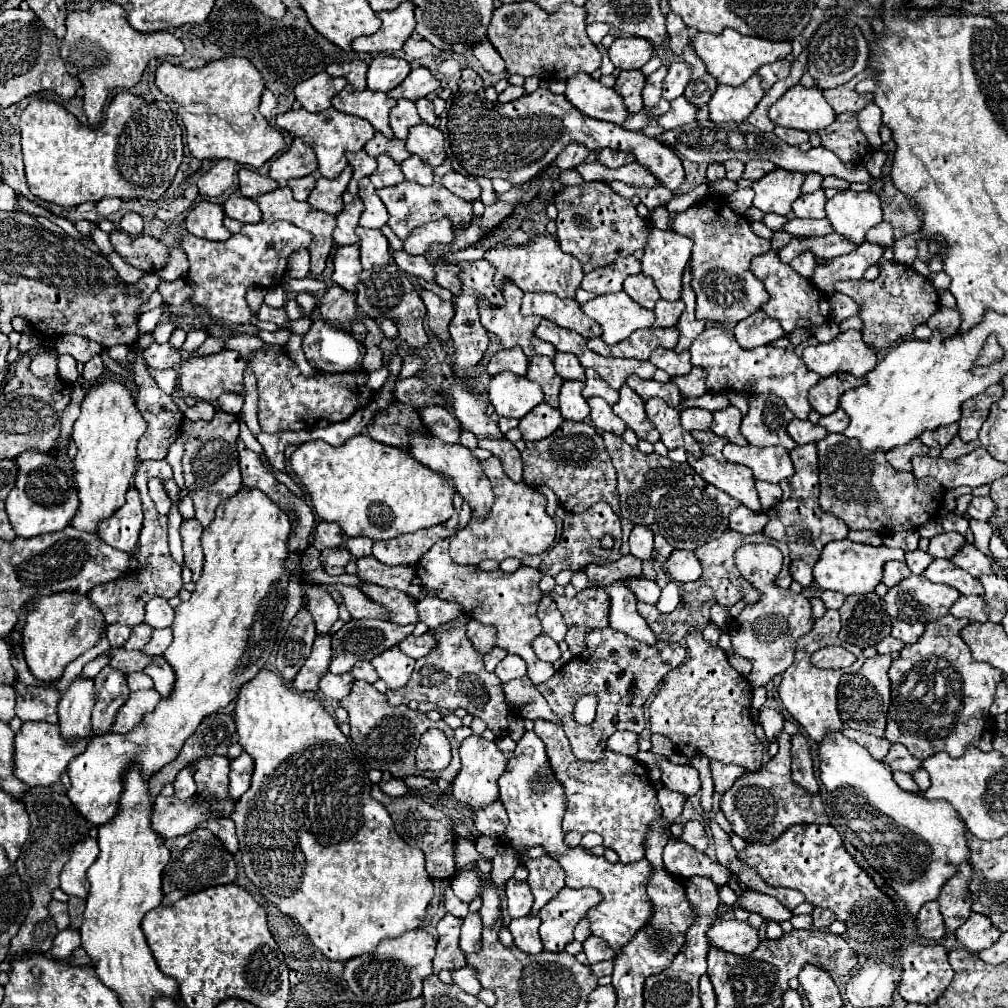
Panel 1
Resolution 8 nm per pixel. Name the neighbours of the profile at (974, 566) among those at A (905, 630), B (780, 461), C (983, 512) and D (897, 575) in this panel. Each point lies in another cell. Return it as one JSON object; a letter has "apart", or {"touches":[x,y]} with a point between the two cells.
{"A":"apart","B":"apart","C":"apart","D":"apart"}

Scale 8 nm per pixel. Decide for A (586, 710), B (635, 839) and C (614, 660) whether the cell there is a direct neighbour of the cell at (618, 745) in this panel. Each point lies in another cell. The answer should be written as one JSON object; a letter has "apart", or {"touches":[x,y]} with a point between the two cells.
{"A":"apart","B":{"touches":[620,753]},"C":{"touches":[620,730]}}

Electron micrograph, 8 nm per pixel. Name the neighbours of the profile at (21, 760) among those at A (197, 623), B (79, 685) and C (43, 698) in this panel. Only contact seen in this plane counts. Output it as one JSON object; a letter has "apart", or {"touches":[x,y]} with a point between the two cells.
{"A":{"touches":[77,755]},"B":{"touches":[67,739]},"C":{"touches":[41,721]}}

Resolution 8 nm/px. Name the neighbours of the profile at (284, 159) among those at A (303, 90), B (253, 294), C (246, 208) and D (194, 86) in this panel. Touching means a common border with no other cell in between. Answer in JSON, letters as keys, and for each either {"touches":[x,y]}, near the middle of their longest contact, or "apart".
{"A":"apart","B":"apart","C":"apart","D":{"touches":[279,152]}}

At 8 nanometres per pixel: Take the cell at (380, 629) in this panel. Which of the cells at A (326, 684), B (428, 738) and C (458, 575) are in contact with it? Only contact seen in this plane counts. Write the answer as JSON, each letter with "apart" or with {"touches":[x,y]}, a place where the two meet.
{"A":{"touches":[337,674]},"B":"apart","C":"apart"}

